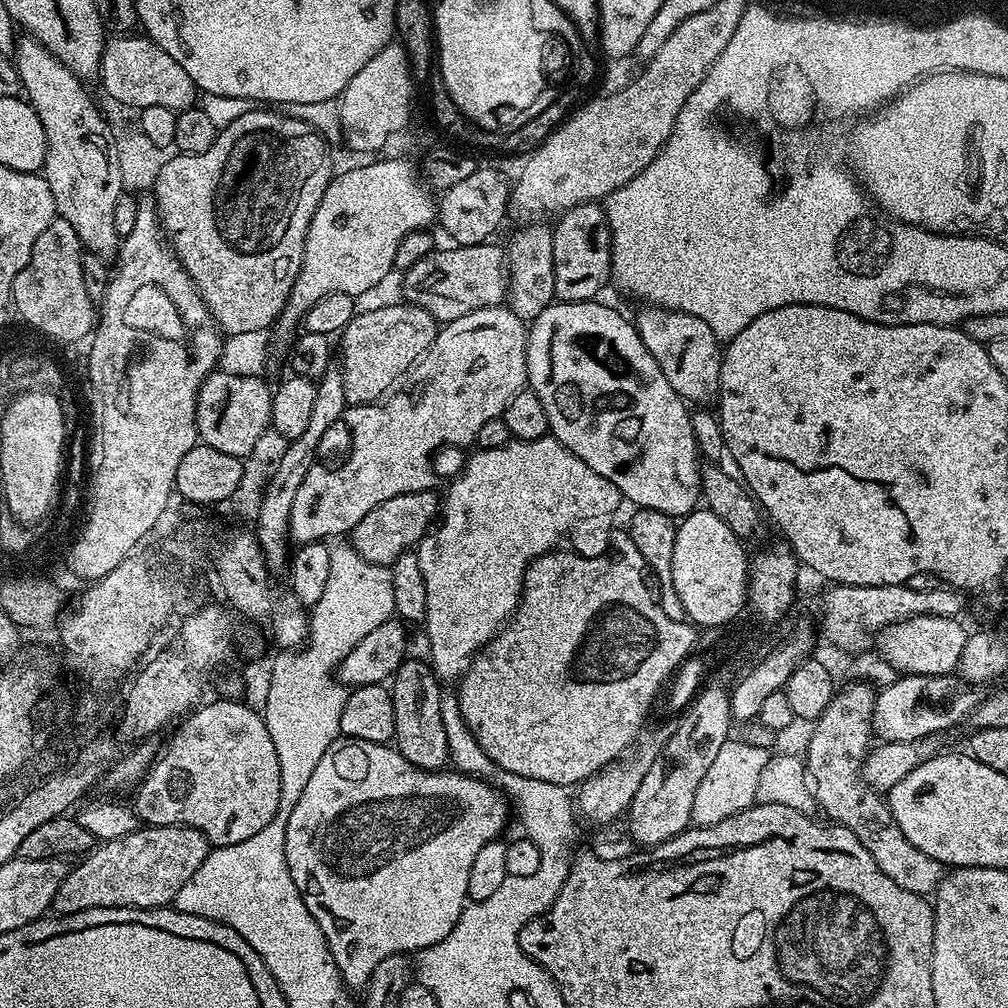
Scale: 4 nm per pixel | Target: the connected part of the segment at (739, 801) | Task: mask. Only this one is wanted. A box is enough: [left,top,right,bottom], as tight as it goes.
[692,738,769,828]

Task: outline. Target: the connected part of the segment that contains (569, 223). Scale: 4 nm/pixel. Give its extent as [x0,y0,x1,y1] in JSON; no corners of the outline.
[552,203,612,304]

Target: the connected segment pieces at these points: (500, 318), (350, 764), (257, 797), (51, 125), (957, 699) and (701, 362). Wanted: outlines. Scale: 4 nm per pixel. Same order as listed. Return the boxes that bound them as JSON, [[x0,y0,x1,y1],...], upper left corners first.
[[288,306,528,545],[286,738,510,989],[134,699,280,848],[14,38,125,258],[872,674,981,743],[634,306,722,406]]

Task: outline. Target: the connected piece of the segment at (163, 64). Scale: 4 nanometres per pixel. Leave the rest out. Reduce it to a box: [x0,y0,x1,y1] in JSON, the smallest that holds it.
[99,34,198,113]

